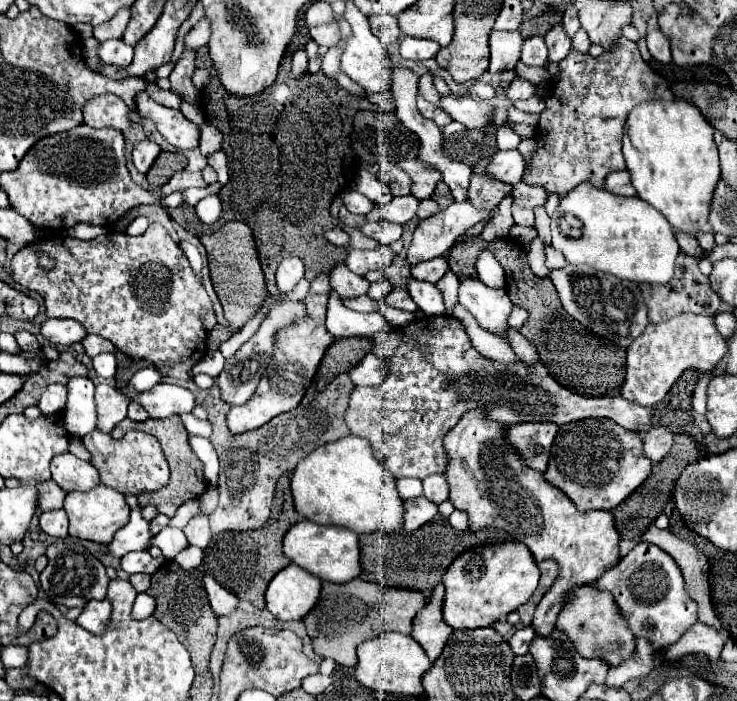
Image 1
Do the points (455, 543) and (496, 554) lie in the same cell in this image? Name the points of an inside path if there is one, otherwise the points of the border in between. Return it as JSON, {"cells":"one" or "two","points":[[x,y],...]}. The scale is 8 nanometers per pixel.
{"cells":"two","points":[[443,584],[444,575],[456,557],[474,547],[489,544]]}

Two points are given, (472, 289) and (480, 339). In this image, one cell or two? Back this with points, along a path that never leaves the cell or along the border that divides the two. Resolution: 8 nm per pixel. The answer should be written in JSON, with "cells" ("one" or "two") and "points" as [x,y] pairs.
{"cells":"two","points":[[459,302],[466,306],[466,309],[470,311],[482,329],[501,337],[503,340],[507,340]]}

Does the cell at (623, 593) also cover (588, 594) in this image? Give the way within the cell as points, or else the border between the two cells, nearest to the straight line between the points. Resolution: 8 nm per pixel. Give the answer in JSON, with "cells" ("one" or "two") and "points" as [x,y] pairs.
{"cells":"two","points":[[595,583],[598,589],[606,590],[611,593],[611,596],[614,596],[619,612],[626,616],[627,624],[630,626],[631,632],[634,632]]}

